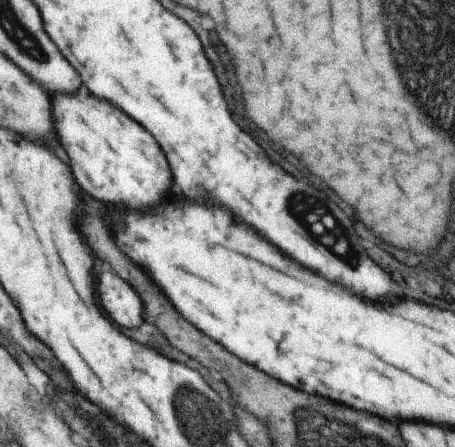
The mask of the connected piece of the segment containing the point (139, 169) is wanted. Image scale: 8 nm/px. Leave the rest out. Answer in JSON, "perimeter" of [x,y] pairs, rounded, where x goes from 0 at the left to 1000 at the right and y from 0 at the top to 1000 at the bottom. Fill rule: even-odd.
{"perimeter":[[[114,208],[114,248],[123,248],[123,302],[180,427],[229,454],[268,454],[286,468],[330,463],[365,441],[374,423],[365,356],[334,302],[295,266],[198,208]]]}

